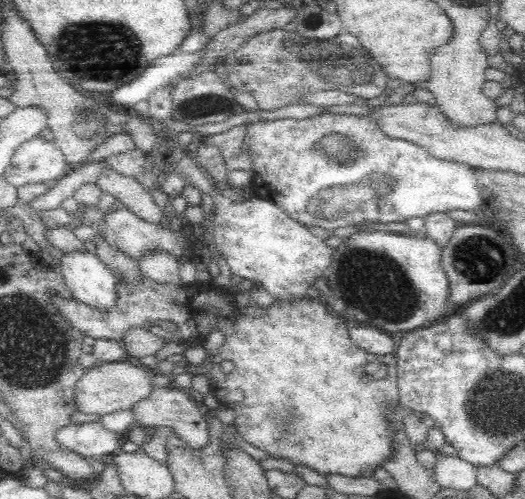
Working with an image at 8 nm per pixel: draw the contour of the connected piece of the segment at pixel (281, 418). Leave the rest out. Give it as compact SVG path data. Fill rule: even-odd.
M114 273L116 278L116 299L114 301L114 307L110 309L98 309L97 307L92 307L91 305L86 305L77 299L66 299L60 297L57 293L54 293L54 290L51 290L50 301L56 306L58 312L64 316L64 319L78 331L82 331L85 336L90 336L92 338L98 339L108 339L108 340L118 340L122 342L124 333L127 331L127 328L138 327L146 328L150 327L150 332L156 335L158 338L162 339L164 343L182 343L185 345L200 345L204 346L207 342L207 336L215 331L220 329L220 332L224 335L224 343L218 348L217 353L209 353L206 351L206 357L202 364L205 361L208 361L212 367L207 372L204 373L204 376L210 380L210 393L218 399L218 402L224 408L230 408L234 410L236 414L236 420L234 425L236 426L239 435L244 438L248 443L252 443L254 447L258 449L263 449L267 451L271 456L274 456L278 459L288 459L292 464L302 464L306 467L310 467L322 475L327 473L338 473L340 475L348 477L371 477L372 473L378 468L381 467L390 457L390 451L392 451L392 435L390 433L390 427L388 427L387 414L391 411L391 406L396 408L399 405L399 388L397 384L397 360L395 359L394 354L380 356L374 355L367 352L364 352L362 348L358 347L356 343L350 338L350 327L346 327L342 323L340 317L332 315L328 311L328 307L324 305L324 301L320 297L298 297L296 299L290 299L286 301L285 299L274 299L274 301L267 307L263 308L255 301L250 301L247 305L239 306L234 300L234 290L233 291L222 291L220 287L212 284L212 281L209 282L199 282L194 281L193 283L158 283L153 279L143 276L142 279L136 279L136 281L127 281L127 279L122 279L117 273ZM164 319L170 319L178 325L178 331L176 333L170 333L161 329L156 325L149 325L154 323L154 321L164 321ZM225 360L231 361L234 364L234 371L229 375L225 375L221 369L221 363ZM372 362L377 362L388 366L388 370L383 379L369 379L367 372L365 371L365 366Z

